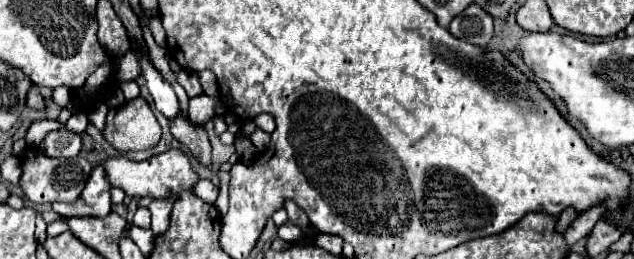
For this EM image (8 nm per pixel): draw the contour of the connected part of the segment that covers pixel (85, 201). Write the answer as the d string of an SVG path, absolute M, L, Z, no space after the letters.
M96 165L92 169L92 175L76 203L52 203L52 209L66 217L82 217L82 215L94 215L94 217L106 217L112 207L110 199L110 181L106 177L106 171L102 165Z

